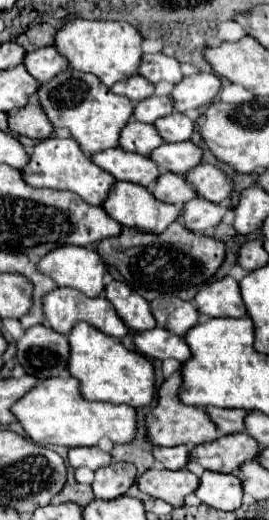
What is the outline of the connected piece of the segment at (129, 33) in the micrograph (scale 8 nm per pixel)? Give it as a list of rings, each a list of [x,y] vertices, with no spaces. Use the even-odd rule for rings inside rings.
[[[74,19],[68,25],[64,25],[56,33],[56,47],[58,51],[70,61],[70,65],[78,71],[96,75],[104,85],[112,87],[118,81],[130,79],[138,73],[138,67],[142,63],[142,41],[134,25],[126,21],[86,21],[86,19]]]

